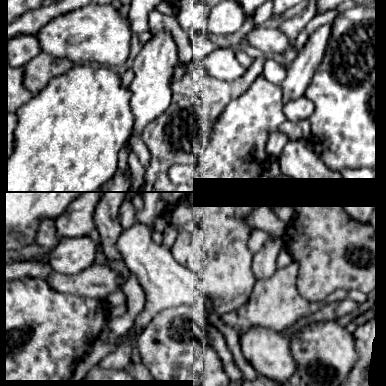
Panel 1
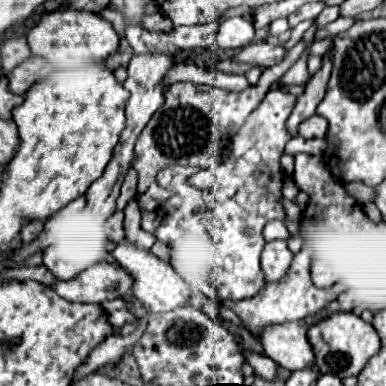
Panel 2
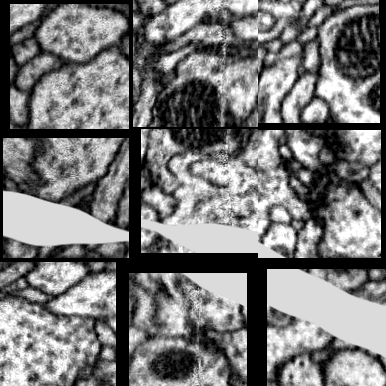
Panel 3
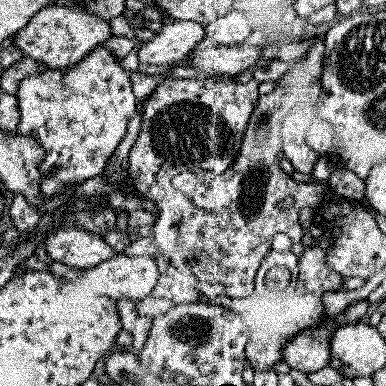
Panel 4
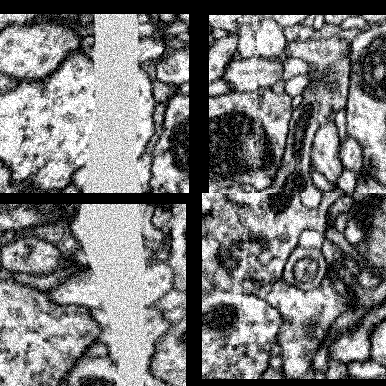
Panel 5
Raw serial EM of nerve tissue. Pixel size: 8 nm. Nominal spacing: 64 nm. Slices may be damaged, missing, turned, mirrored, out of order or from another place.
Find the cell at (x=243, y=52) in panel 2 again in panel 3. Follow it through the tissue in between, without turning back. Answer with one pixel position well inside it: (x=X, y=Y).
(x=250, y=29)

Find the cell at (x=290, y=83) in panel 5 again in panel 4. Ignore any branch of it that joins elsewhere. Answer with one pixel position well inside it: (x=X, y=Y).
(x=273, y=73)

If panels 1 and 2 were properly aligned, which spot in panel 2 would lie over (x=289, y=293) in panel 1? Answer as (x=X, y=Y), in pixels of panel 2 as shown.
(x=300, y=279)

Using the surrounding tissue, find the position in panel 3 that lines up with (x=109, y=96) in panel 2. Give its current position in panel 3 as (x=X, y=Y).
(x=122, y=88)

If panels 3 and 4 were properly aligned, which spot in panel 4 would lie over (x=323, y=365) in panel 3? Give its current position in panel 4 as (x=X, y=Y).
(x=320, y=334)

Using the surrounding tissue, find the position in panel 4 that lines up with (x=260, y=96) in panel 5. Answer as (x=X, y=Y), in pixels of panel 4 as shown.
(x=218, y=83)

